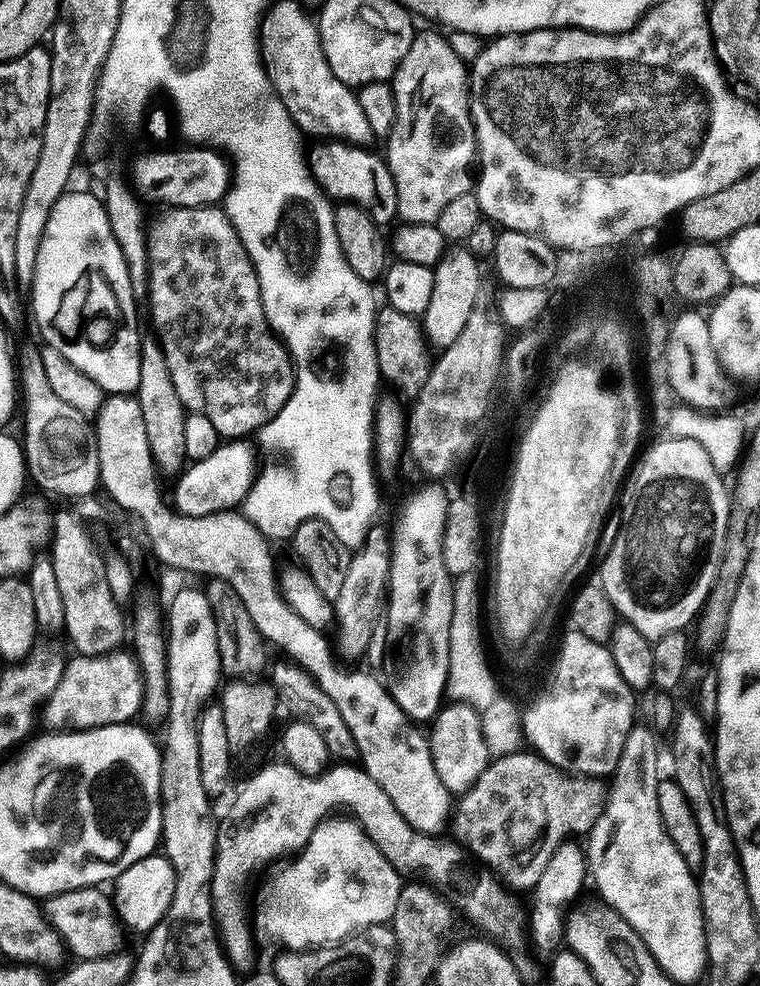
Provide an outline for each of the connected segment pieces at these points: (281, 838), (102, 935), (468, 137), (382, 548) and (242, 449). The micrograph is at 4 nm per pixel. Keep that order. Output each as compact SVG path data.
M281 762L281 764L268 764L265 768L260 768L244 785L240 788L240 793L236 796L236 801L232 804L232 809L224 816L224 821L219 821L216 830L216 865L212 875L212 911L216 917L217 927L222 935L222 942L228 960L234 966L240 964L244 970L252 970L257 967L256 950L252 930L250 927L250 914L244 910L244 900L240 897L240 883L248 876L248 868L256 868L259 864L268 864L271 860L276 860L279 856L287 857L289 854L299 853L300 849L307 844L308 839L314 834L314 830L322 821L329 819L335 808L345 808L345 813L351 814L356 823L363 828L367 836L372 839L374 846L394 866L394 870L400 873L401 877L412 878L415 872L424 871L426 875L433 876L436 880L444 880L447 876L452 876L456 872L456 863L462 854L459 847L447 848L444 844L439 844L435 835L427 832L414 830L398 810L394 810L394 802L386 798L386 790L370 778L370 774L365 772L363 767L352 762L336 762L320 776L307 776L300 773L292 764Z
M100 886L79 888L60 892L43 901L42 909L45 919L63 940L65 949L71 955L73 952L76 960L93 960L121 951L120 932L122 933L122 930L114 913L114 900L104 891L105 889Z
M420 30L390 83L396 98L396 125L386 140L386 163L396 187L396 215L406 224L435 224L448 203L474 188L474 161L478 153L470 111L470 68L450 50L447 35Z
M372 528L368 532L368 537L366 537L364 540L364 545L362 545L361 548L357 550L357 552L355 549L355 551L353 551L351 553L351 556L350 556L350 559L348 562L348 569L346 570L346 578L342 582L342 590L338 594L338 598L336 599L336 601L334 601L334 616L335 616L335 619L337 620L338 628L339 628L339 624L340 624L341 636L340 636L340 648L339 648L339 644L338 644L338 652L341 657L360 656L360 655L363 657L365 655L365 653L367 653L367 651L368 651L370 642L377 635L376 623L378 623L379 620L381 623L382 617L385 615L385 612L386 612L386 597L388 594L388 575L390 574L390 572L392 570L392 545L393 545L393 541L390 539L390 536L387 536L387 534L384 532L379 532L379 530L376 528Z
M243 439L220 442L209 457L193 460L175 477L176 489L170 496L175 511L182 516L214 515L236 510L243 505L258 471L258 456Z

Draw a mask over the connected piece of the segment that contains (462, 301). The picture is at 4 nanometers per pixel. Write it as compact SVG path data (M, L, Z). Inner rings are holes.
M456 246L453 250L445 251L445 254L435 268L434 291L430 294L430 306L426 306L422 317L422 331L427 343L436 347L436 350L443 350L462 334L462 326L470 318L470 314L478 306L476 300L480 296L480 264L476 261L476 256L472 252L467 252L467 247Z

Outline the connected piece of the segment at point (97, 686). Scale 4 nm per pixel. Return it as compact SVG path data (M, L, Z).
M117 650L103 656L73 655L67 661L62 682L48 699L42 712L52 730L101 728L111 724L127 724L137 719L144 702L144 677L140 663L131 651Z

